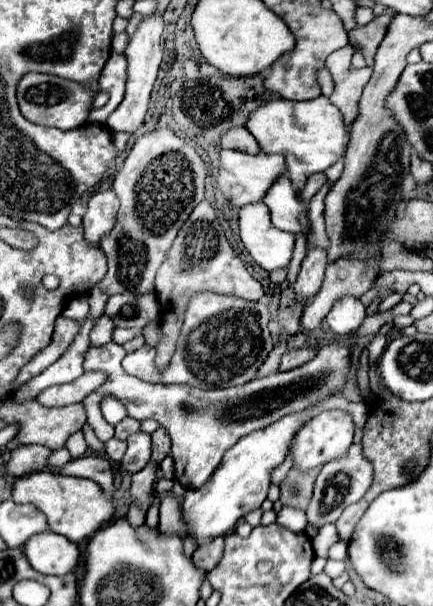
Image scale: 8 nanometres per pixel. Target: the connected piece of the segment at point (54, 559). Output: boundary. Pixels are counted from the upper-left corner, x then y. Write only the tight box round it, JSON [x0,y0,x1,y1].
[22,532,80,576]

